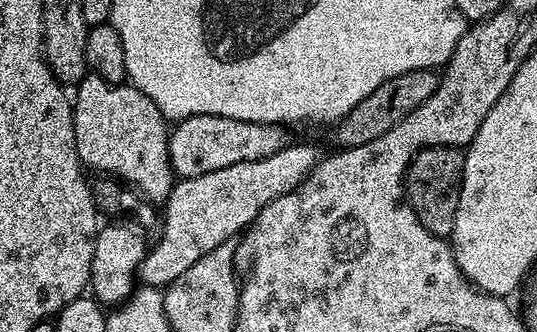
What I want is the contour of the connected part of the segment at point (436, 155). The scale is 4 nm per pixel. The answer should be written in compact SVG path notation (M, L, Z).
M430 145L418 150L418 154L410 160L406 172L406 198L416 211L416 219L420 219L432 235L449 238L453 234L465 162L465 152L453 145Z

